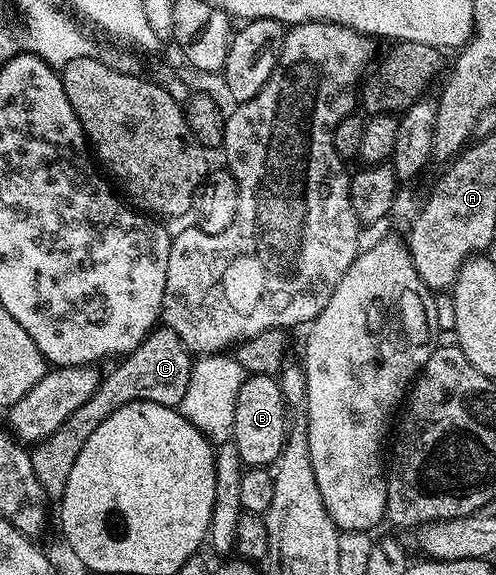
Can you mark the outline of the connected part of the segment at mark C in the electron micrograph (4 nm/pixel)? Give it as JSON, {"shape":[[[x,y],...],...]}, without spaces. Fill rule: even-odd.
{"shape":[[[166,326],[156,327],[148,332],[133,351],[127,353],[118,361],[119,364],[111,373],[100,379],[97,390],[89,398],[89,402],[77,406],[57,430],[53,430],[51,436],[45,437],[30,449],[33,470],[37,470],[37,478],[41,486],[47,491],[48,497],[62,497],[65,490],[65,482],[69,482],[69,470],[73,470],[73,462],[77,462],[77,454],[81,454],[81,446],[89,442],[93,430],[109,418],[121,406],[138,400],[148,400],[164,404],[167,408],[175,408],[181,398],[185,398],[185,389],[189,387],[189,374],[193,363],[192,353],[188,352],[186,346]]]}

